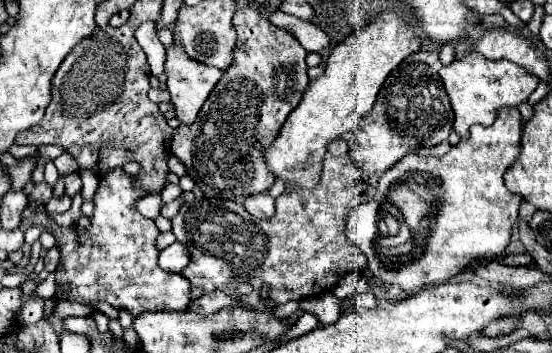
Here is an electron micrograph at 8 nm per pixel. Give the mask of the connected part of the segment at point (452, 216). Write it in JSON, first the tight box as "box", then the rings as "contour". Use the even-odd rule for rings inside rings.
{"box":[346,108,522,294],"contour":[[[500,108],[498,118],[492,126],[474,124],[470,128],[470,136],[466,140],[460,140],[456,146],[452,146],[448,154],[444,156],[408,154],[402,160],[398,160],[388,172],[384,172],[382,178],[378,180],[376,198],[370,200],[368,204],[354,208],[354,212],[348,216],[348,226],[346,226],[346,236],[354,244],[358,244],[362,252],[368,256],[370,274],[378,276],[384,282],[400,284],[402,290],[412,294],[420,292],[424,284],[436,284],[456,276],[474,262],[488,262],[500,256],[506,244],[510,242],[510,232],[518,220],[518,206],[522,202],[518,194],[510,192],[504,186],[502,178],[508,166],[512,166],[516,156],[520,154],[520,132],[522,132],[520,110]],[[402,208],[408,208],[408,216],[412,216],[412,218],[402,216],[406,228],[410,230],[410,238],[400,246],[390,246],[388,218],[398,218],[398,210],[402,214]]]}

